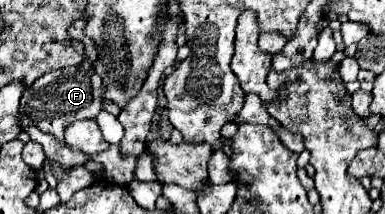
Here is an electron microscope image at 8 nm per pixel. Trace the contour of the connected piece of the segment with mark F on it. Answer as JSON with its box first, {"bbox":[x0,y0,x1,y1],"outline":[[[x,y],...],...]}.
{"bbox":[19,64,105,140],"outline":[[[79,64],[71,68],[61,68],[55,72],[47,72],[39,80],[35,80],[23,94],[19,106],[21,126],[37,126],[39,130],[53,134],[61,140],[63,130],[75,120],[95,118],[103,106],[105,86],[101,76],[89,64]]]}

